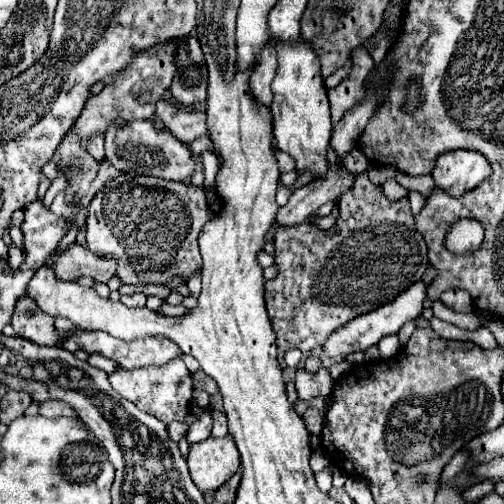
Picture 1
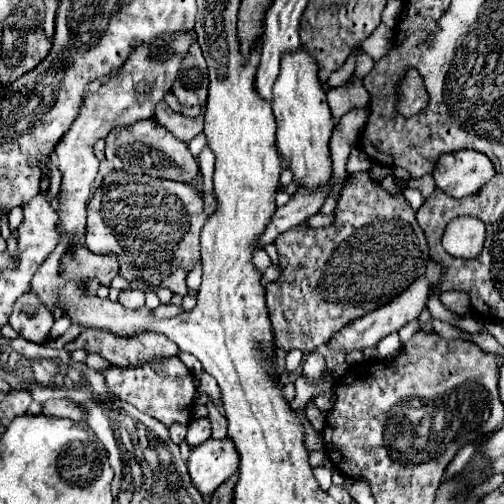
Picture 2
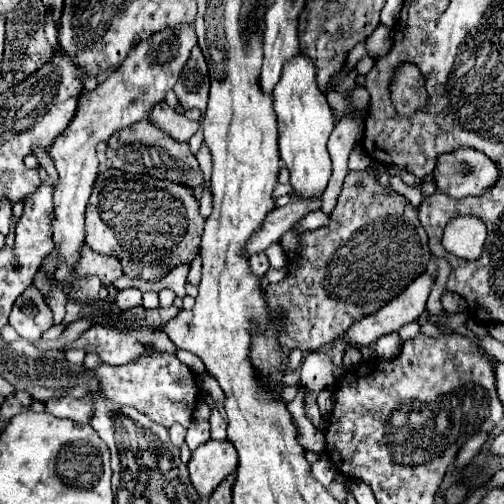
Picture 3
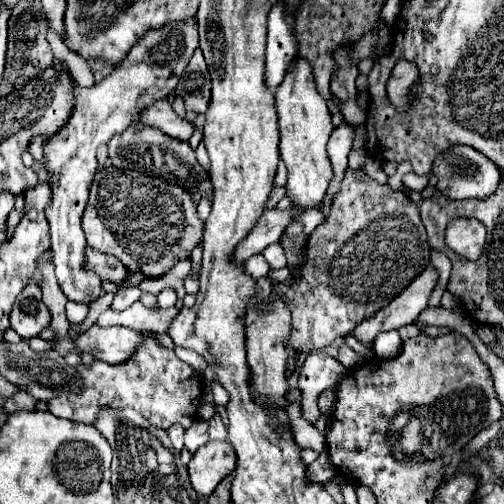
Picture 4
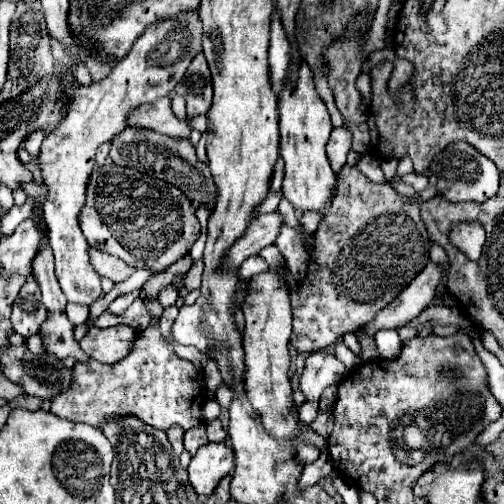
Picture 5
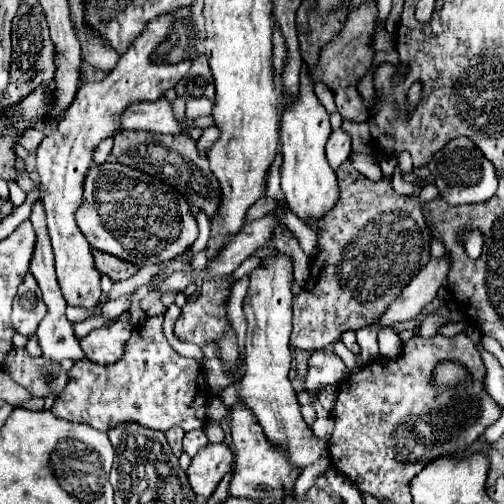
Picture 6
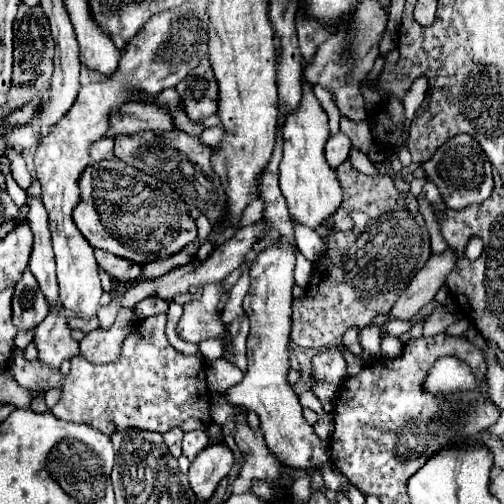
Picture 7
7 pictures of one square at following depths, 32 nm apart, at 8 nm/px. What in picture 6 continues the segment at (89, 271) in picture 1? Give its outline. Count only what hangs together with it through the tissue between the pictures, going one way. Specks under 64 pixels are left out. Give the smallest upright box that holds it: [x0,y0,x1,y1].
[92,250,136,282]

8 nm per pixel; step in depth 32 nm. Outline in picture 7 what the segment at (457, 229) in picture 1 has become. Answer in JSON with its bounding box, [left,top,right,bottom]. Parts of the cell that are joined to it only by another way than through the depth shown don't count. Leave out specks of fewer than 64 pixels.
[464,236,484,260]

